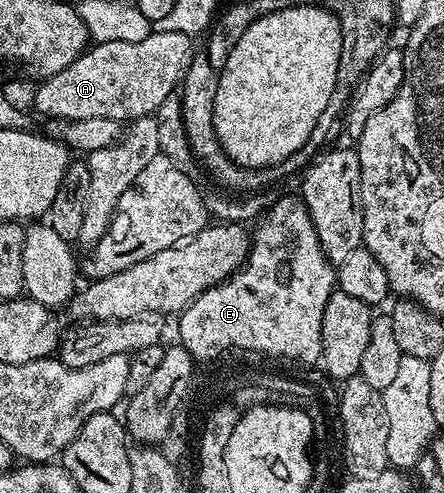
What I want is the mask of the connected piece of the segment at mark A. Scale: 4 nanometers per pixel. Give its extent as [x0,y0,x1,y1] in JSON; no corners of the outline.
[34,31,196,122]

